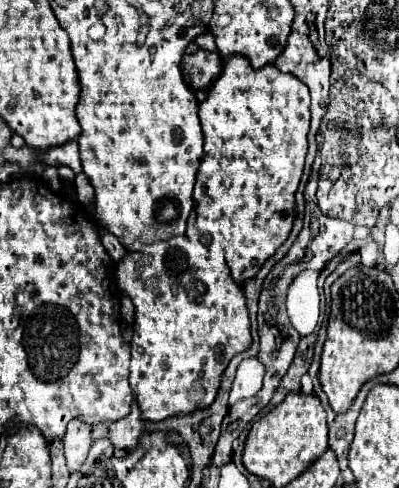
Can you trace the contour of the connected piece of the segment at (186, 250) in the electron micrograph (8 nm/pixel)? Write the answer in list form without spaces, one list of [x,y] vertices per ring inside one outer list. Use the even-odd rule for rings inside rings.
[[[176,236],[158,244],[158,254],[126,254],[118,262],[118,286],[136,306],[134,334],[130,340],[132,360],[129,383],[134,390],[140,416],[148,422],[160,422],[170,416],[190,414],[208,408],[220,388],[222,374],[232,356],[244,352],[250,344],[250,318],[242,286],[230,278],[224,258],[210,260],[210,252],[200,242]]]

